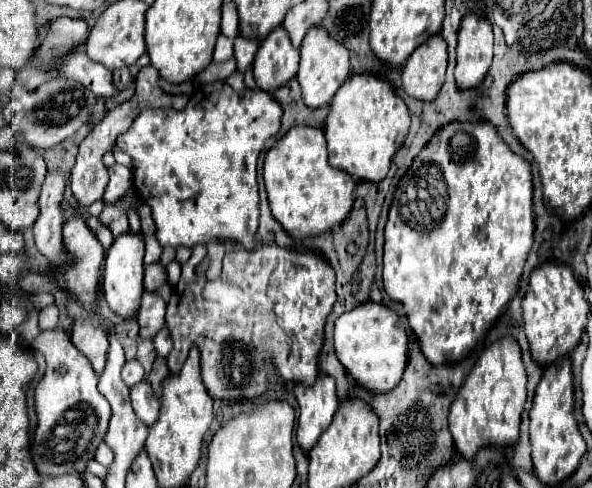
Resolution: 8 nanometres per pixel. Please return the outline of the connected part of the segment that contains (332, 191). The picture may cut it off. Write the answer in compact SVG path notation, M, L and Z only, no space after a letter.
M292 127L264 161L264 183L272 217L282 229L296 237L314 237L340 225L354 205L356 181L338 169L332 169L326 153L326 139L320 127Z

